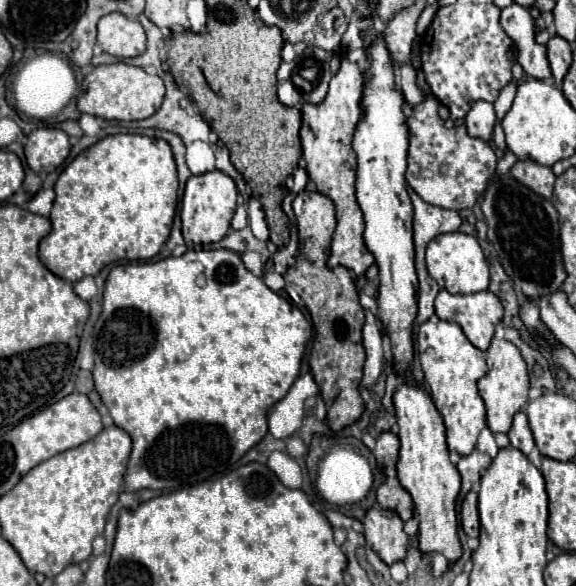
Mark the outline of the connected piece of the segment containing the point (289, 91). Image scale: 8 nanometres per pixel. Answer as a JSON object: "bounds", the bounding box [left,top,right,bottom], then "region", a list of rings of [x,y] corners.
{"bounds":[278,47,332,107],"region":[[[306,47],[302,55],[298,55],[294,61],[286,63],[282,61],[280,69],[278,69],[278,99],[282,105],[288,107],[300,107],[304,103],[322,103],[326,93],[328,93],[328,83],[332,79],[332,71],[330,71],[330,55],[328,51],[320,49],[320,47]]]}

